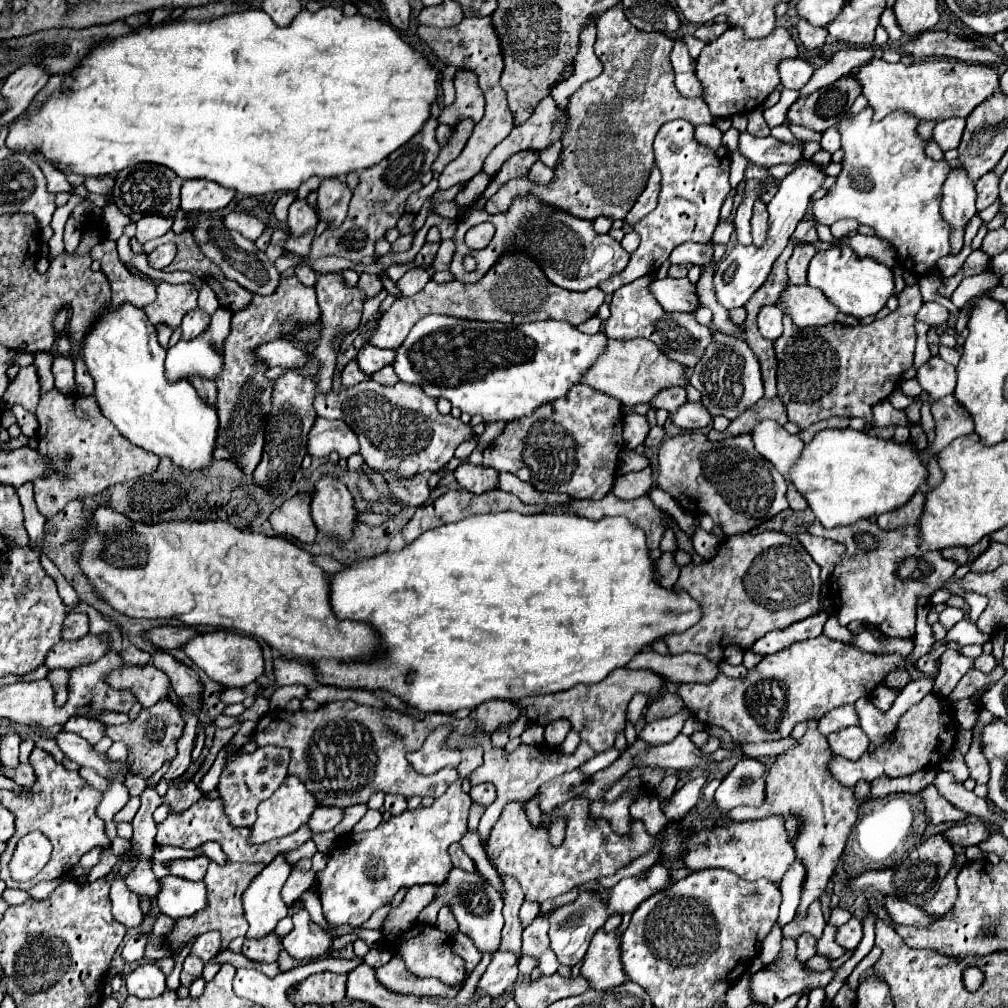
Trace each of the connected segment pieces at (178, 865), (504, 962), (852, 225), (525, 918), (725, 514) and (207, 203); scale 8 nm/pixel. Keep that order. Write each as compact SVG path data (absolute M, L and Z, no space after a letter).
M196 856L196 858L182 858L182 860L170 860L166 864L170 874L176 874L180 878L188 880L202 880L208 868L208 858L206 856Z
M496 952L492 956L490 966L482 974L480 982L476 984L474 998L490 996L498 998L502 996L514 982L518 980L518 958L512 952Z
M854 219L839 220L834 224L832 224L830 230L832 236L836 239L839 239L850 231L856 231L858 227L859 227L859 223Z
M524 902L522 908L520 908L520 922L522 922L523 928L526 928L540 912L540 906L534 904L534 902Z
M684 432L660 446L658 460L658 488L672 494L680 506L692 512L710 514L724 528L726 536L748 532L788 508L784 476L756 452L750 434L730 436L724 442L708 442L702 432Z
M184 180L182 184L182 210L218 210L228 206L228 202L236 196L230 188L220 184L212 184L212 180Z

